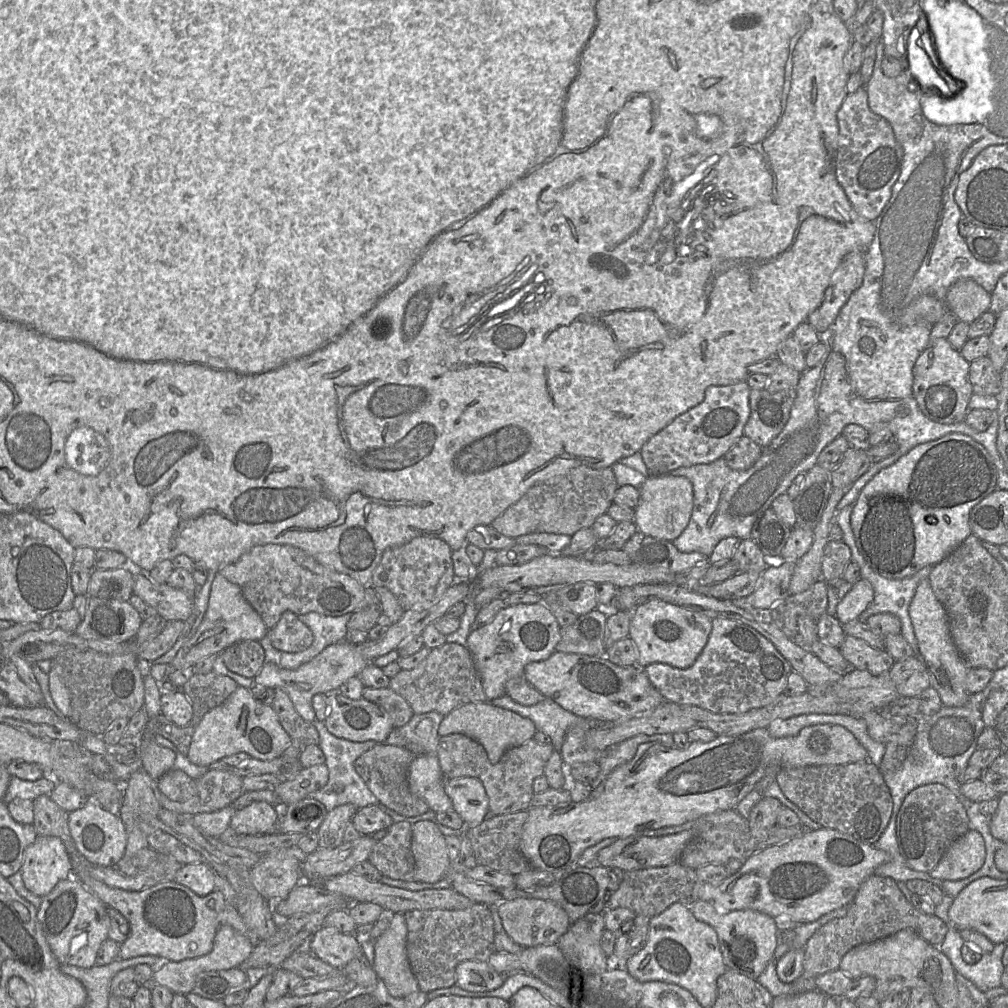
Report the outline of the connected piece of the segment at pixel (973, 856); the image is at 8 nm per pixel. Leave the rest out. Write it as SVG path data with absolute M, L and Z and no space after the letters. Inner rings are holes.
M968 830L949 846L929 874L939 880L964 879L983 866L985 857L986 849L982 835L975 830Z

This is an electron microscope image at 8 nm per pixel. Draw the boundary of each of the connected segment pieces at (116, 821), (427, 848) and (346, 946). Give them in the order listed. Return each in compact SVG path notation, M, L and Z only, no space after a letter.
M89 796L83 808L69 813L68 828L75 847L92 864L115 867L124 856L127 834L122 820L104 810L94 797Z
M436 821L412 824L411 851L415 861L414 882L437 883L446 878L452 862L448 856L446 836Z
M321 927L309 939L307 949L315 957L337 969L343 969L352 959L361 955L360 940L331 927Z

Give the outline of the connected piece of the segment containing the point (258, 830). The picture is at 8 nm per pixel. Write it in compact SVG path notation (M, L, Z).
M254 801L233 814L230 827L241 835L263 835L276 831L277 814L274 805Z

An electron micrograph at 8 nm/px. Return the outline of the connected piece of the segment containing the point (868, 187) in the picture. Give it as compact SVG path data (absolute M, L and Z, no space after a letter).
M865 86L845 97L837 112L837 122L837 180L858 215L875 221L891 198L892 187L900 175L903 148L889 122L870 110Z

